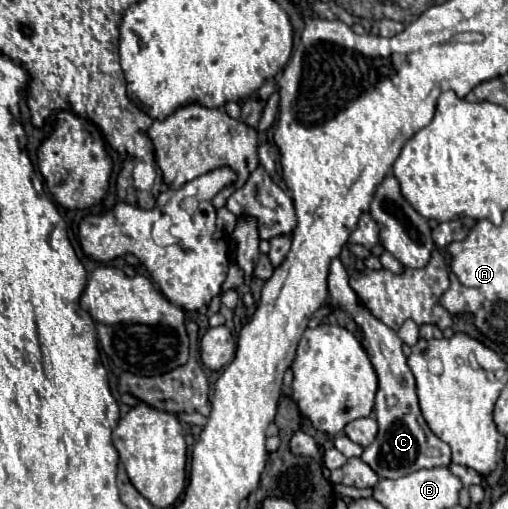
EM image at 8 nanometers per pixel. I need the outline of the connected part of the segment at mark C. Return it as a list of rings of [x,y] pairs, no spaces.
[[[333,258],[333,262],[331,262],[327,286],[329,286],[331,300],[337,302],[341,308],[345,308],[357,322],[359,332],[361,332],[361,344],[363,344],[365,352],[369,354],[369,360],[375,366],[375,372],[379,376],[379,390],[377,390],[377,398],[375,398],[375,418],[379,422],[379,434],[377,434],[375,442],[365,448],[361,460],[367,462],[379,474],[379,478],[399,478],[399,476],[411,474],[421,468],[449,466],[451,458],[435,458],[435,452],[427,440],[427,432],[421,428],[421,424],[417,422],[417,416],[411,410],[411,408],[417,408],[415,378],[407,366],[405,354],[401,350],[403,342],[399,340],[399,336],[389,326],[385,326],[381,320],[377,320],[359,302],[359,296],[349,286],[347,272],[339,258]]]

